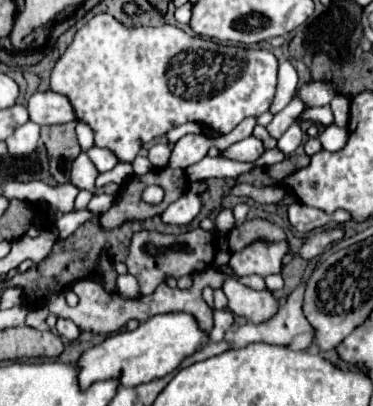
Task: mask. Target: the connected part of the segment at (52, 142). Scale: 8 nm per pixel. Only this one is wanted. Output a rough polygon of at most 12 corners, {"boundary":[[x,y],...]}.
{"boundary":[[76,120],[42,126],[50,174],[70,182],[70,166],[80,154]]}

